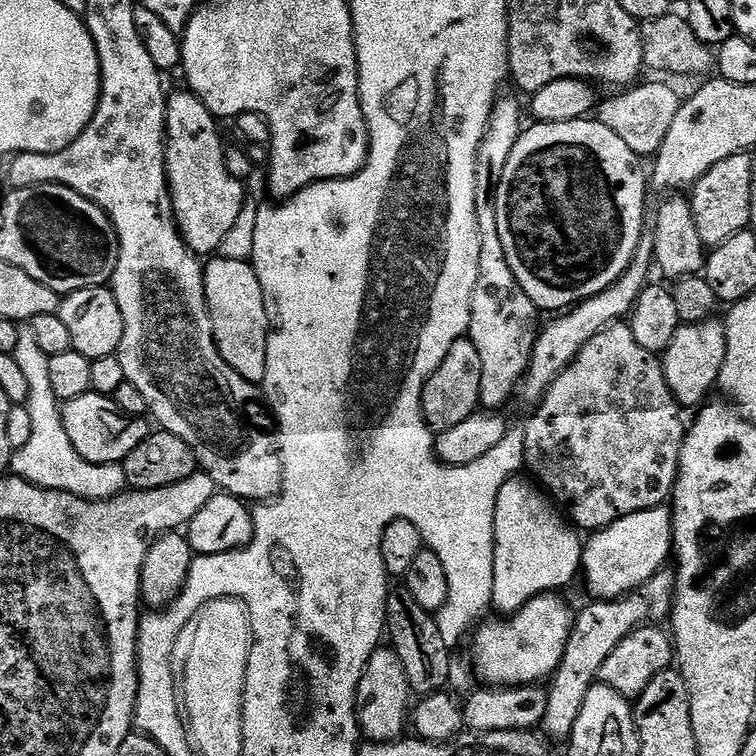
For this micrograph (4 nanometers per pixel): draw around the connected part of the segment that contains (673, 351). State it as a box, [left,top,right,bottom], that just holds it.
[662,318,727,410]

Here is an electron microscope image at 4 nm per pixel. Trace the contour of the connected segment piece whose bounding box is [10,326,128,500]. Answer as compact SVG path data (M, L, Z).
M31 327L20 328L18 346L10 355L22 369L22 378L28 387L26 406L30 410L30 419L34 422L34 431L26 446L13 451L11 471L39 488L58 488L61 492L81 496L84 500L108 500L111 496L119 496L128 483L123 467L120 464L86 462L86 458L74 450L70 434L66 434L61 405L50 387L49 356L42 350L42 346L38 346Z

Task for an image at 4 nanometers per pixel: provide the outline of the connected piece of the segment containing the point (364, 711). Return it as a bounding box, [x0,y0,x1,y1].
[356,646,412,740]

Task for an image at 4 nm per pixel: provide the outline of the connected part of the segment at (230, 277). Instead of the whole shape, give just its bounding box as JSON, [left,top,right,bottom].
[204,255,268,385]

